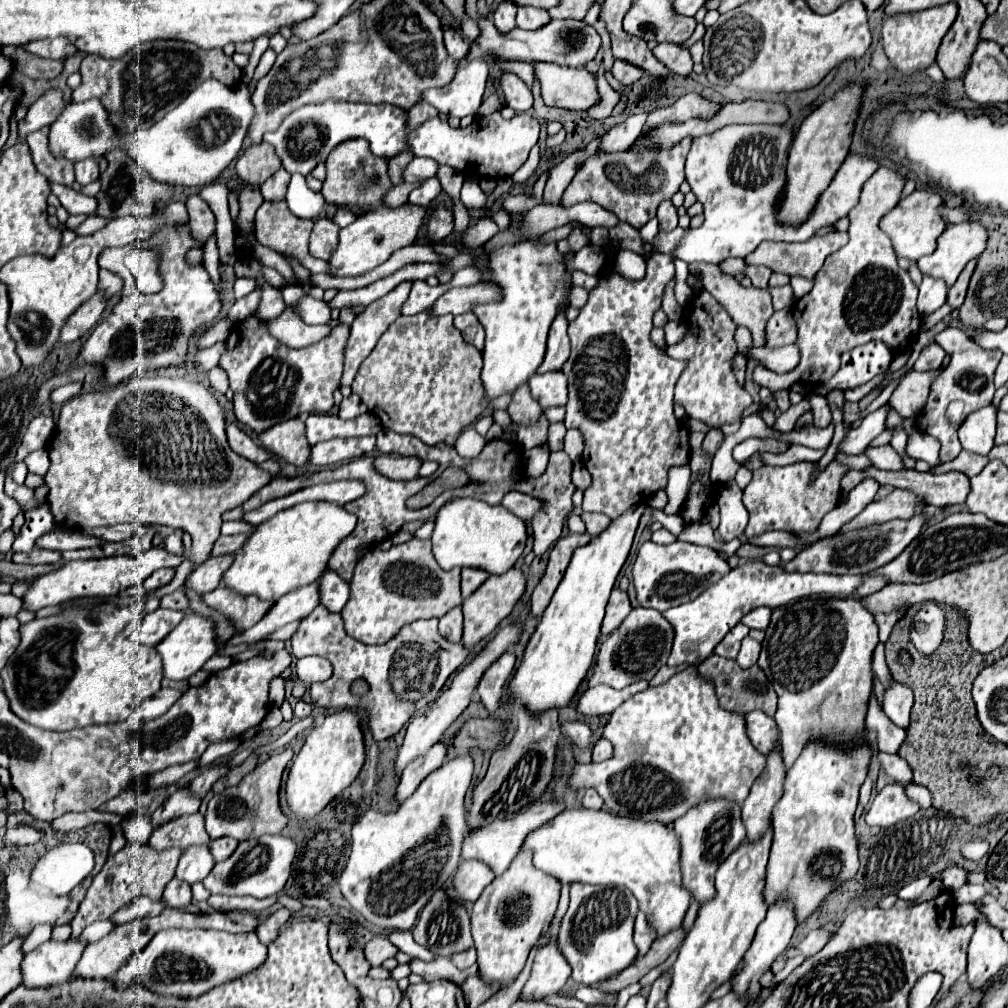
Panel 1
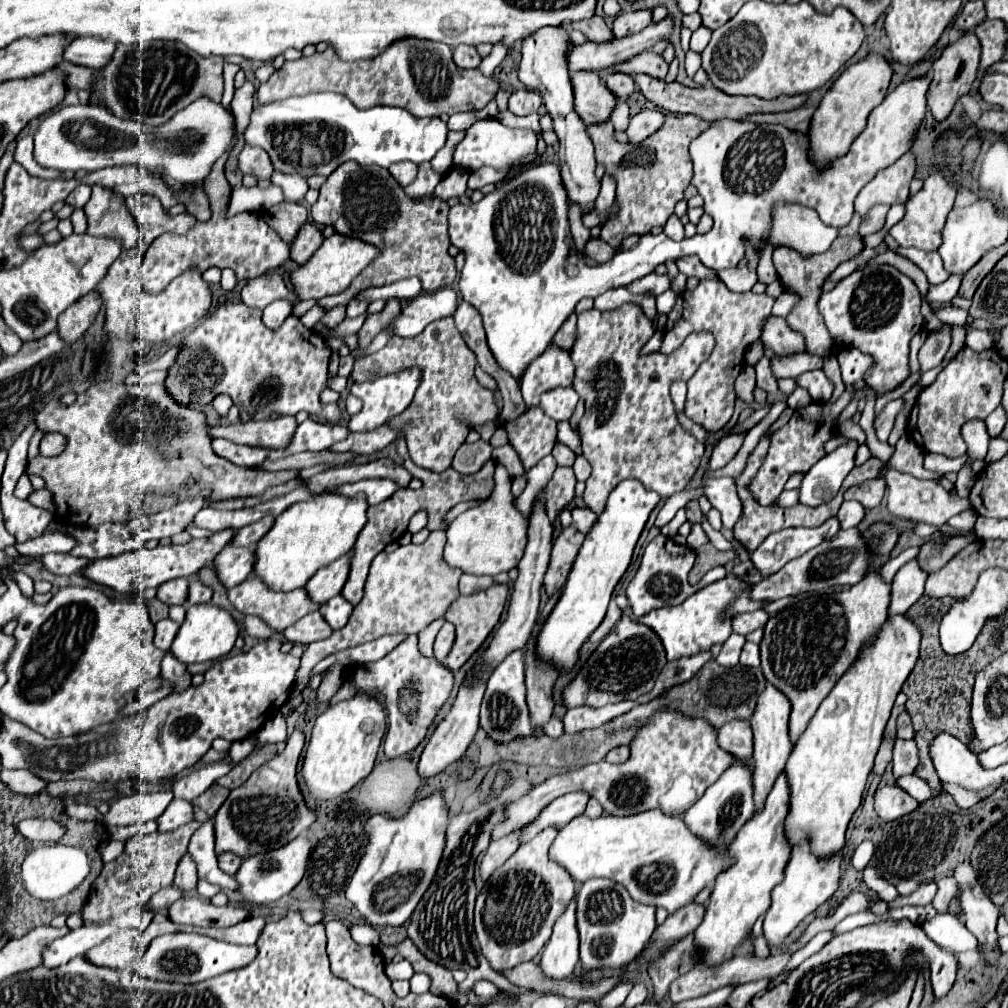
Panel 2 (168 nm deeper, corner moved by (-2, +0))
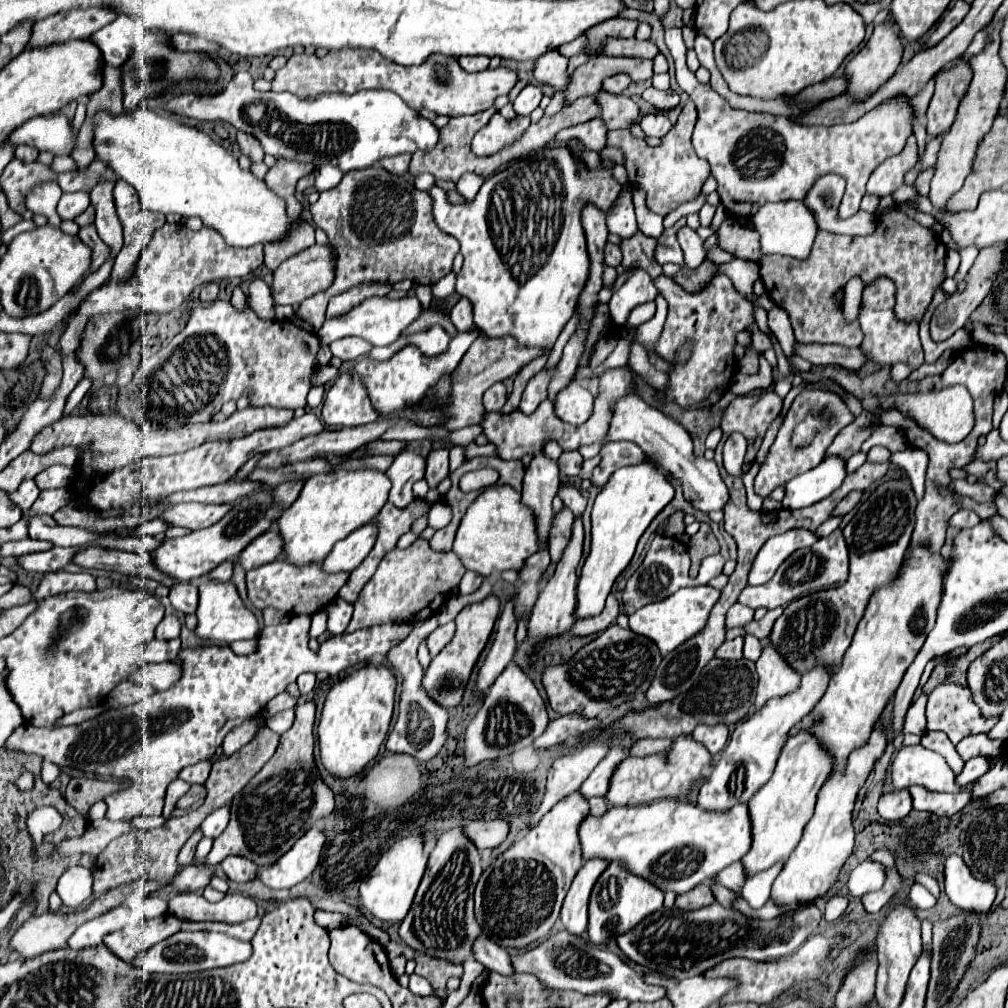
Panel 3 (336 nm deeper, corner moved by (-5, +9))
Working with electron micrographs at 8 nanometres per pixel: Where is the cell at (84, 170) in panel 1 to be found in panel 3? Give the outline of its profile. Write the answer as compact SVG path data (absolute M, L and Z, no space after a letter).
M85 191L63 193L63 197L59 199L59 205L57 205L57 213L59 213L61 221L67 221L67 219L75 219L77 215L81 215L87 207L89 207L89 193L85 193Z

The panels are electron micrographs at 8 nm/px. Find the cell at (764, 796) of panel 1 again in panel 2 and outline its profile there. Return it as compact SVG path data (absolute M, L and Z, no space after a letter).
M772 684L766 686L764 694L758 698L758 708L752 722L754 732L754 772L752 772L752 784L754 784L754 806L756 812L762 812L766 796L770 794L770 788L774 786L774 780L782 774L786 760L792 752L792 742L788 738L788 716L790 716L790 702L788 698L776 690Z

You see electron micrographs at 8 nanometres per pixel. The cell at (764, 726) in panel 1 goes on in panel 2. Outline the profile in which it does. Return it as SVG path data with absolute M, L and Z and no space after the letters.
M732 720L718 730L718 744L734 754L736 758L744 758L752 766L754 754L754 734L750 732L750 720Z

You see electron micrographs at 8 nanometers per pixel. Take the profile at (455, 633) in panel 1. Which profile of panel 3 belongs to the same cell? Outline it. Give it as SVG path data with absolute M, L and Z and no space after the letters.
M447 623L447 625L441 625L437 627L429 637L427 637L427 649L431 653L431 657L435 657L451 639L453 639L453 633L455 633L455 623Z

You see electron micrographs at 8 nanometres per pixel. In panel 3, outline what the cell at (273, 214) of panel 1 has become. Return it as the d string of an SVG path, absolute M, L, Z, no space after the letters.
M277 159L277 163L267 171L265 183L269 189L273 189L279 197L283 197L287 203L287 213L291 217L299 217L302 206L297 200L295 185L301 177L311 173L315 167L311 163L297 163L297 161L287 161L287 159Z

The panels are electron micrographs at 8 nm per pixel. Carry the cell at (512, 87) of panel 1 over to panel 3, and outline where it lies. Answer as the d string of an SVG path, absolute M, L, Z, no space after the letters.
M527 85L519 95L517 99L513 101L513 107L515 107L515 113L517 115L531 115L531 111L539 105L543 93L539 87L535 85Z

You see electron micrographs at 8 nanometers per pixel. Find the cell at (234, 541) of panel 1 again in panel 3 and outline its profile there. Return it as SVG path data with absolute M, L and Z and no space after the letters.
M291 479L291 481L281 483L281 485L273 491L275 501L281 503L283 507L289 507L289 505L299 497L299 493L301 493L301 489L303 489L303 483L305 483L305 479L301 479L301 481Z

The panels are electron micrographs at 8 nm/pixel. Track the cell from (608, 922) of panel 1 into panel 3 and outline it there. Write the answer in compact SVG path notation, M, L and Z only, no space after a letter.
M609 863L605 873L597 879L591 903L589 903L589 941L595 945L611 941L617 933L625 933L633 929L641 919L651 915L663 905L663 891L653 887L647 879L641 879L633 875L631 871L625 871L621 863Z

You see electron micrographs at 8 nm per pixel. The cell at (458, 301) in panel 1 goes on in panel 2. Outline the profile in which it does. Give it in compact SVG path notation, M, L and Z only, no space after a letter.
M442 288L438 292L424 292L404 304L398 318L390 324L394 326L394 334L412 338L418 336L430 322L454 316L458 308L458 294L452 288Z

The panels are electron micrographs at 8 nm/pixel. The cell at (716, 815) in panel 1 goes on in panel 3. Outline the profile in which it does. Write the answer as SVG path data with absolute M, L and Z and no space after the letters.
M821 665L807 669L801 675L801 685L797 687L797 691L791 691L789 695L783 695L781 699L769 699L769 703L765 703L765 707L757 709L745 721L735 725L735 731L731 733L729 743L725 745L725 751L723 751L719 763L715 765L711 777L699 791L697 801L699 801L701 809L729 811L735 803L747 803L757 793L757 789L771 779L775 763L789 737L791 727L813 711L813 707L823 697L831 675L833 675L833 671L829 667L821 667Z

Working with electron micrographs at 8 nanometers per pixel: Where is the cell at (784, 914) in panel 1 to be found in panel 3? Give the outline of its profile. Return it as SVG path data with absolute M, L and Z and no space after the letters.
M883 717L877 719L877 725L873 725L873 731L865 745L861 745L857 751L851 751L847 763L843 769L835 769L831 777L823 783L819 795L817 795L817 805L815 805L815 815L811 821L805 825L803 837L799 845L793 849L789 855L785 867L781 869L779 877L773 883L771 889L771 899L779 905L789 905L797 901L817 901L827 895L827 891L833 887L837 881L837 875L843 867L843 863L849 859L853 851L853 807L859 789L865 785L869 773L873 771L873 765L883 757L887 747L887 737L885 737L885 721Z

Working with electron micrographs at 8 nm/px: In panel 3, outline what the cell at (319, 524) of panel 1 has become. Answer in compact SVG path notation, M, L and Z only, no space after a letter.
M337 469L329 471L329 475L311 475L297 501L277 521L287 561L299 567L321 563L337 541L345 539L381 511L387 503L389 487L389 477L377 469Z

